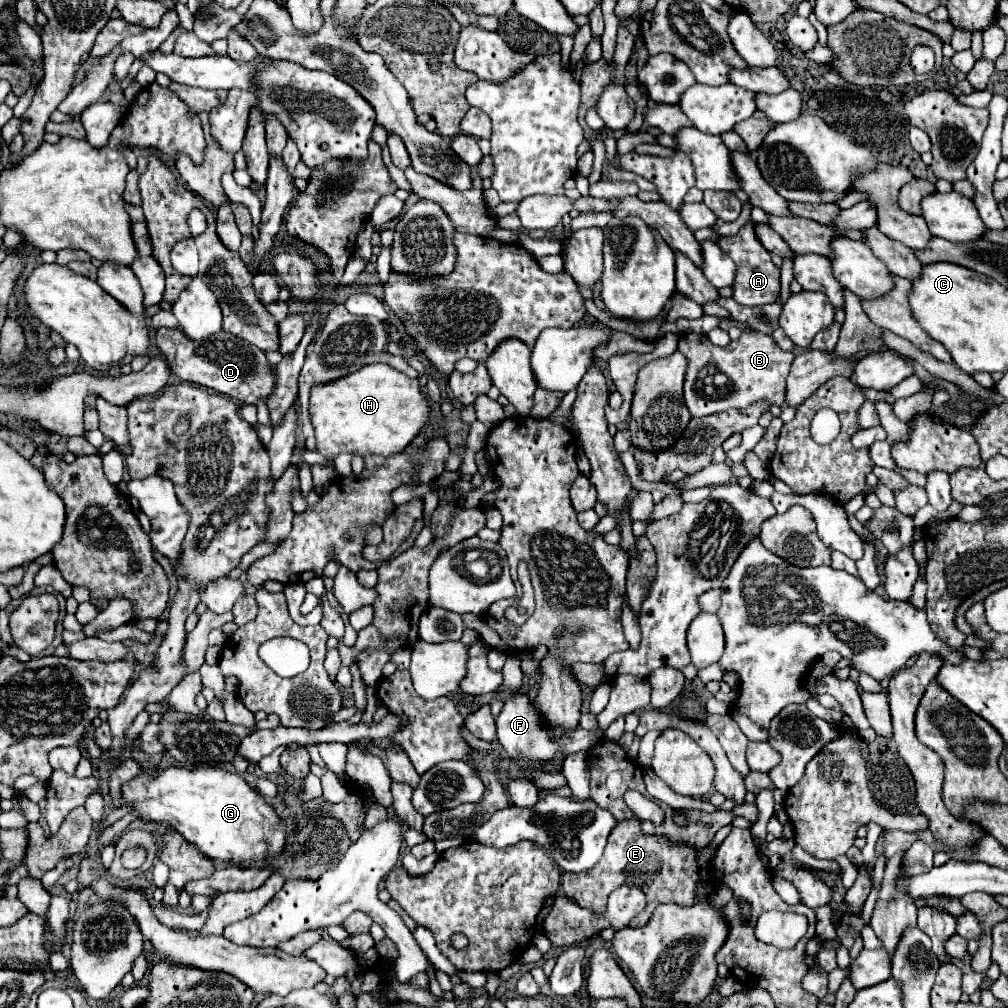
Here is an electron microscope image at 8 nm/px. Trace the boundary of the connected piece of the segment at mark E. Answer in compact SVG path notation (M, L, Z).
M628 819L628 821L620 821L616 831L612 831L612 835L608 837L608 845L604 849L602 861L588 873L564 873L562 889L580 907L586 907L602 915L606 911L606 899L614 889L622 885L640 887L646 895L646 909L644 913L636 915L628 923L628 927L640 927L650 919L652 909L658 903L674 901L686 907L692 905L698 879L700 879L698 851L692 845L670 843L668 837L664 835L648 835L642 831L640 821Z

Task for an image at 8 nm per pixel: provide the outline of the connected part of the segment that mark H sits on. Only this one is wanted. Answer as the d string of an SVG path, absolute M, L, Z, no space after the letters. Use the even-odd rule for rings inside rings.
M372 363L356 375L314 387L310 419L316 429L316 449L328 459L340 453L390 457L402 453L428 425L430 401L418 379L410 379L386 363Z

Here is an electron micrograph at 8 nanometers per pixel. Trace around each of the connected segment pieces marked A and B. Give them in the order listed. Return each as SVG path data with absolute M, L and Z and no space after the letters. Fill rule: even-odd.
M746 221L746 225L736 233L736 235L728 235L722 237L718 241L720 249L732 257L732 261L738 267L738 275L736 275L736 283L734 283L734 299L740 305L766 305L766 303L774 303L778 293L780 293L780 269L772 263L770 253L760 245L756 231L754 231L754 221Z
M742 331L742 335L728 347L716 347L706 335L682 333L678 337L678 351L688 359L684 377L684 401L692 417L748 407L760 399L768 399L772 405L784 403L784 383L794 361L794 353L782 351L770 335L758 331ZM716 373L726 375L728 383L716 387L712 381Z

